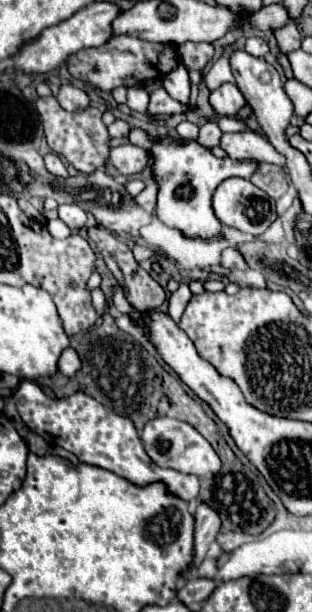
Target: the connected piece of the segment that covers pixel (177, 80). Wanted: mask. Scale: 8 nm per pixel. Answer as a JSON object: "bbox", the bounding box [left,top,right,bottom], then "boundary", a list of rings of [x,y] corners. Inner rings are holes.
{"bbox":[163,63,189,103],"boundary":[[[179,63],[177,71],[169,71],[169,75],[165,75],[163,87],[173,99],[177,99],[181,103],[187,103],[189,101],[189,75],[187,75],[187,69]]]}

